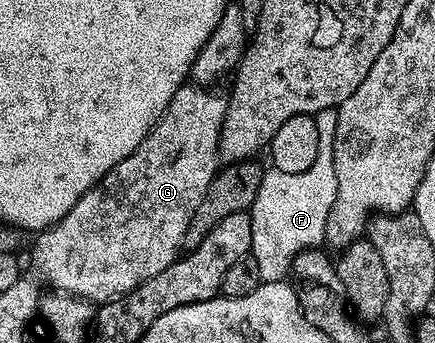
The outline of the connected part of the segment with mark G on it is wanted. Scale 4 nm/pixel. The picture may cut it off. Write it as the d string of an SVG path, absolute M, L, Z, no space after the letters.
M185 83L170 98L160 120L148 131L138 150L107 172L58 223L35 237L40 272L56 287L53 289L57 293L79 296L99 306L125 296L142 282L154 278L154 274L162 274L166 266L178 259L186 226L190 226L194 210L206 198L206 190L218 171L220 131L226 118L228 96L211 91L214 90L208 86Z

